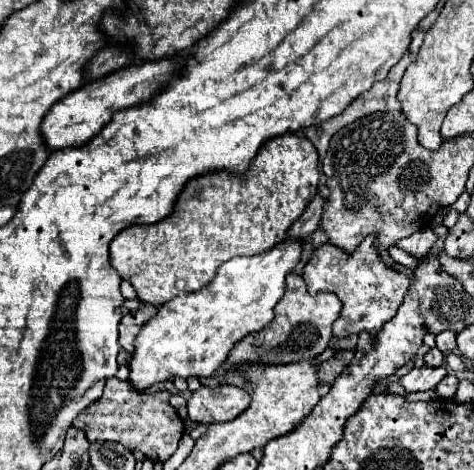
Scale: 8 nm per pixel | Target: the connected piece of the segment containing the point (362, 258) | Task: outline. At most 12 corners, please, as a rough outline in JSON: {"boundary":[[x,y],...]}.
{"boundary":[[369,235],[351,255],[325,243],[303,269],[311,295],[343,303],[335,337],[379,329],[411,285]]}

